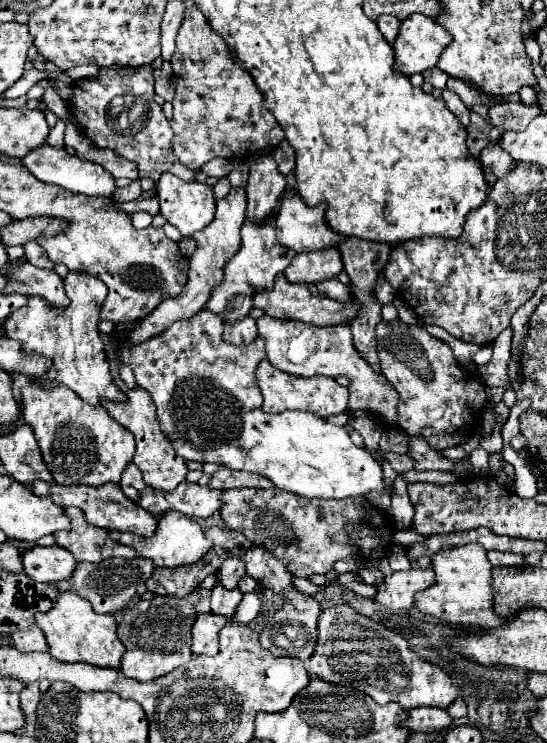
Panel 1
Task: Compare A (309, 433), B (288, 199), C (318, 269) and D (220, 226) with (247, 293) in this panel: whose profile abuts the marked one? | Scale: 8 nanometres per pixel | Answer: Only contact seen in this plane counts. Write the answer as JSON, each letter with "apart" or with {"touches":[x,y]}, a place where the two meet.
{"A":{"touches":[216,315]},"B":{"touches":[279,241]},"C":{"touches":[289,263]},"D":{"touches":[225,265]}}

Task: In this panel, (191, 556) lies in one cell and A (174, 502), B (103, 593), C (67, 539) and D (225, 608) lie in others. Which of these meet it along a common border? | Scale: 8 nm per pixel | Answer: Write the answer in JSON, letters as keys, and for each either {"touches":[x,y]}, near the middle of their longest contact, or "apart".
{"A":{"touches":[184,515]},"B":{"touches":[148,559]},"C":{"touches":[121,543]},"D":"apart"}

